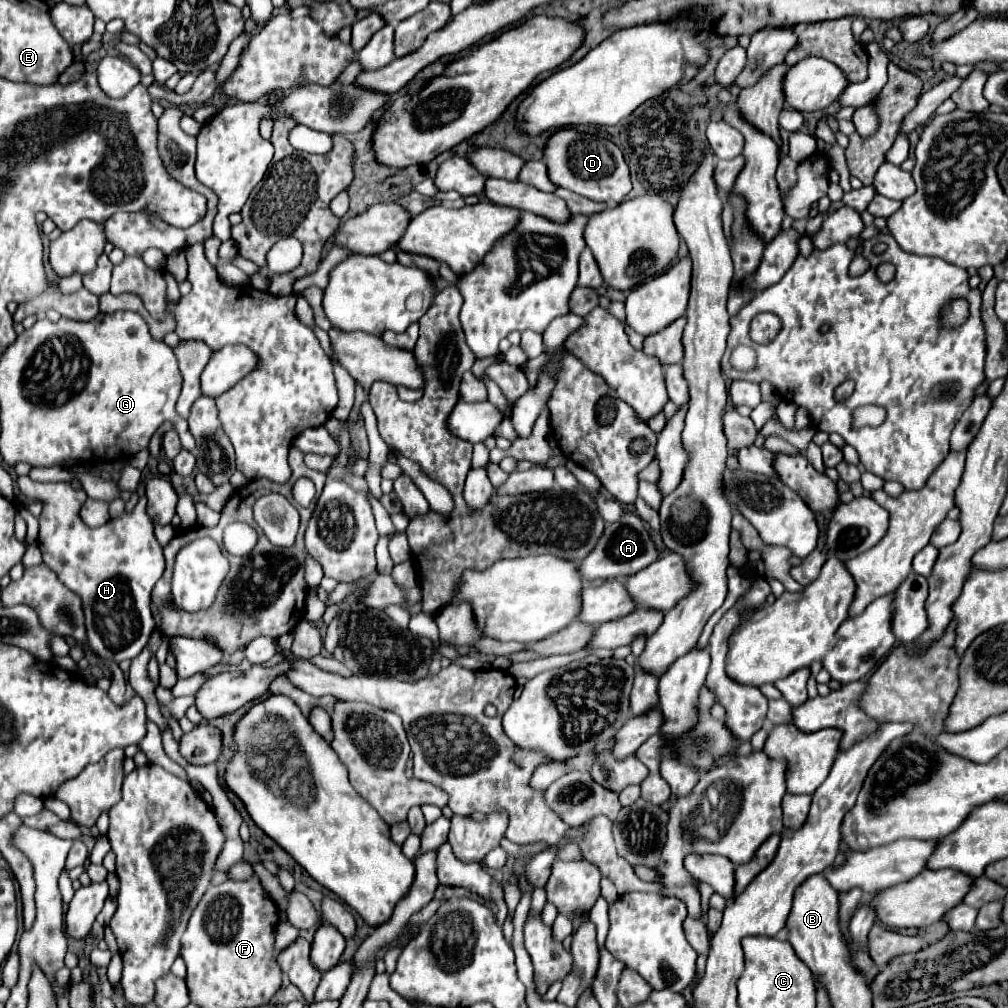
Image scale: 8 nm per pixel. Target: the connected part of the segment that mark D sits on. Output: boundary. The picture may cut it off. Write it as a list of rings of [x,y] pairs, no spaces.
[[[558,130],[544,150],[544,162],[548,166],[548,176],[556,186],[578,192],[590,200],[620,204],[624,196],[632,190],[628,164],[616,144],[610,140],[596,140],[592,136],[582,136],[574,130]]]

